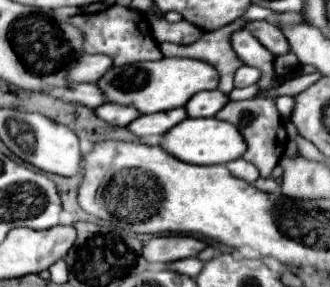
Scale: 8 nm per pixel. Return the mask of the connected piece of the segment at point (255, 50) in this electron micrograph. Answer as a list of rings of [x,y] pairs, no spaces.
[[[240,30],[232,36],[232,48],[236,52],[236,56],[246,64],[246,66],[254,66],[262,72],[260,80],[256,82],[256,86],[260,90],[268,90],[278,86],[276,84],[276,74],[274,74],[274,56],[252,36],[250,30]]]

